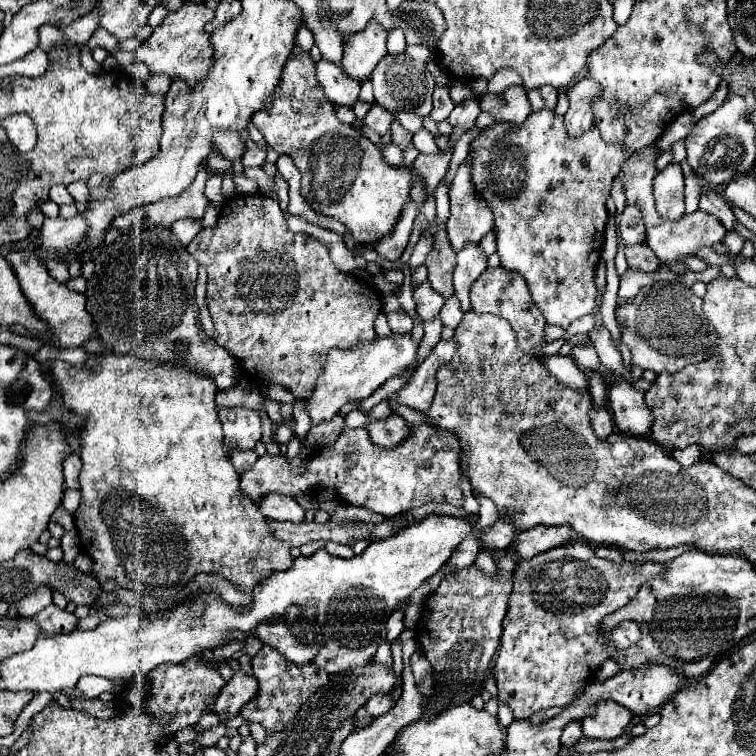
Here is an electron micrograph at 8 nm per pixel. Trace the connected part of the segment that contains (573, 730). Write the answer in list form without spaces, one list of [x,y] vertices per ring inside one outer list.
[[[569,723],[569,725],[563,729],[561,741],[563,741],[563,745],[565,745],[565,747],[573,747],[581,737],[583,737],[581,723]]]

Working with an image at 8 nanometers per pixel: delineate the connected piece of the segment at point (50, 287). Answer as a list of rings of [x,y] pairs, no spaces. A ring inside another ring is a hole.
[[[31,251],[9,253],[7,261],[15,269],[15,275],[19,279],[23,295],[29,297],[27,301],[31,303],[35,313],[49,325],[53,341],[59,347],[81,347],[85,341],[97,339],[95,323],[93,323],[91,315],[85,309],[85,297],[81,293],[71,293],[65,285],[55,281]]]

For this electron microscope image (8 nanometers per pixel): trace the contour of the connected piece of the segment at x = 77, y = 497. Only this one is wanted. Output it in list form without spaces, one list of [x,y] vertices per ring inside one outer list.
[[[65,489],[63,507],[65,507],[69,513],[75,513],[75,509],[79,507],[79,501],[81,501],[81,493],[79,493],[77,489]]]

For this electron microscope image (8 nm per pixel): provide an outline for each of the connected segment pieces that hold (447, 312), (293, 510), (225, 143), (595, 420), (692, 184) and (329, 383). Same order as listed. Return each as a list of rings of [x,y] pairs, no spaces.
[[[457,297],[447,299],[445,305],[443,305],[443,309],[441,309],[441,321],[443,321],[443,325],[455,329],[455,327],[459,325],[461,317],[463,317],[463,311],[461,311],[461,307],[459,307]]]
[[[271,493],[269,497],[263,497],[263,501],[259,501],[259,511],[263,513],[263,517],[275,521],[291,521],[291,523],[305,521],[305,509],[293,497],[279,493]]]
[[[233,131],[217,133],[215,135],[215,147],[219,149],[219,155],[223,155],[229,161],[237,161],[245,153],[245,141],[241,139],[239,133],[233,133]]]
[[[605,405],[591,407],[591,427],[599,439],[607,439],[613,433],[613,421],[609,415],[609,409]]]
[[[687,161],[681,163],[683,173],[685,173],[685,205],[687,205],[687,213],[695,213],[699,207],[699,197],[701,197],[701,185],[699,185],[699,177],[691,173]]]
[[[393,333],[391,337],[377,337],[371,345],[359,345],[359,347],[349,349],[349,351],[331,349],[331,353],[327,355],[325,367],[323,367],[319,379],[317,379],[315,391],[307,399],[305,409],[311,417],[311,427],[333,419],[345,403],[369,397],[389,377],[401,375],[403,369],[409,367],[415,361],[417,347],[419,347],[419,343],[415,343],[411,339],[411,335]]]

